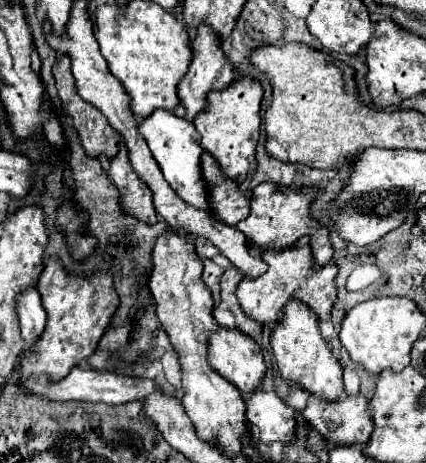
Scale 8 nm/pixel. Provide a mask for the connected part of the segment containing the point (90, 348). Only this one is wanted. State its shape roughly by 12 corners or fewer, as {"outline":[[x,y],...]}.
{"outline":[[48,259],[36,289],[48,321],[18,379],[58,383],[96,351],[118,295]]}

